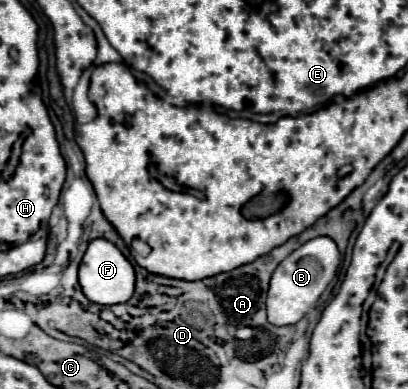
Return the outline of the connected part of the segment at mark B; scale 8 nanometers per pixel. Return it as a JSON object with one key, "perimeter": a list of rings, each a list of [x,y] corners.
{"perimeter":[[[316,237],[300,245],[272,273],[268,299],[266,299],[268,321],[272,325],[298,323],[308,313],[308,309],[318,301],[318,297],[324,293],[324,289],[336,275],[338,265],[340,265],[340,253],[338,253],[336,243],[330,237]]]}

